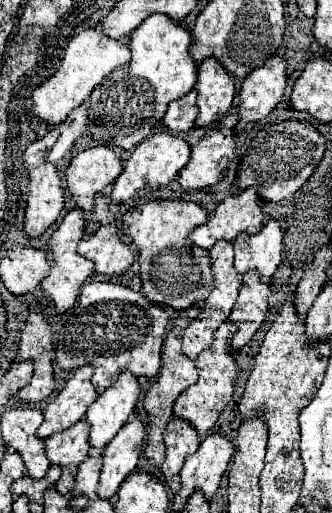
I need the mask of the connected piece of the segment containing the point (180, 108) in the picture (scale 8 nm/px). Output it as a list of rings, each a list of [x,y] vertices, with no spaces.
[[[196,90],[188,92],[186,96],[170,102],[168,112],[164,116],[164,124],[174,130],[174,132],[188,132],[194,128],[194,120],[196,120]]]

